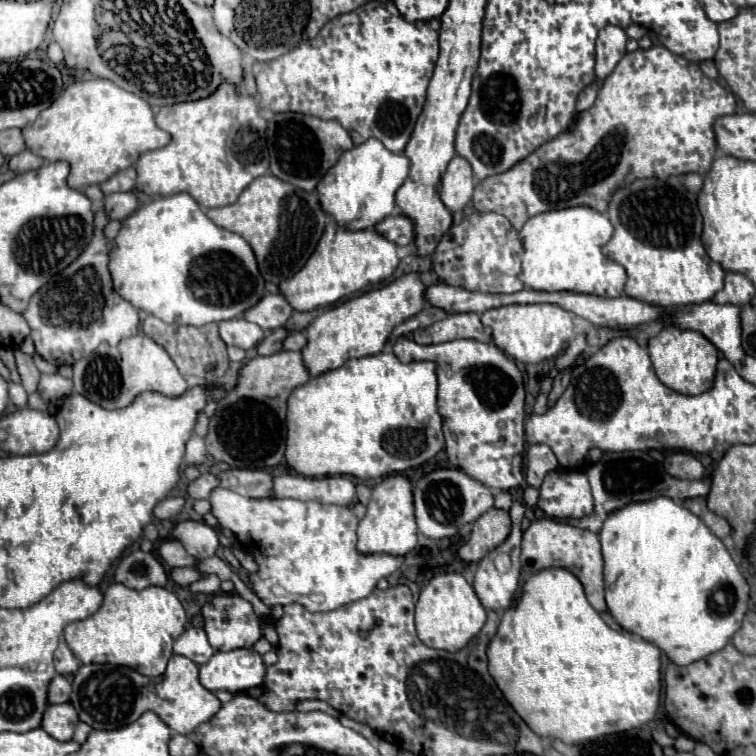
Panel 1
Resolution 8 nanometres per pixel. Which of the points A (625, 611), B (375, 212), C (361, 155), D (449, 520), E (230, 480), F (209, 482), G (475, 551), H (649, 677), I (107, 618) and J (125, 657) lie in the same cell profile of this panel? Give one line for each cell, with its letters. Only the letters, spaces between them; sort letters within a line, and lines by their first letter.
A
B C
D
E
F
G
H
I J

